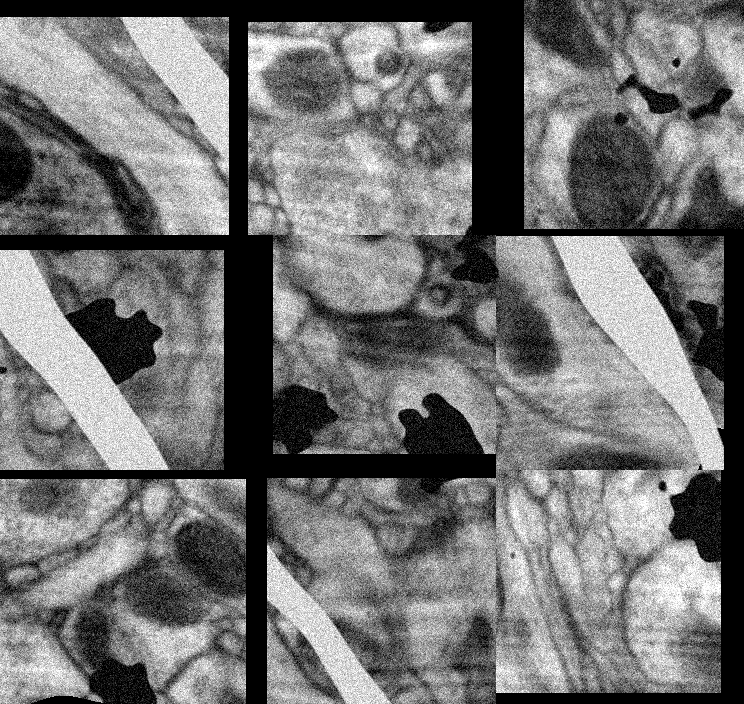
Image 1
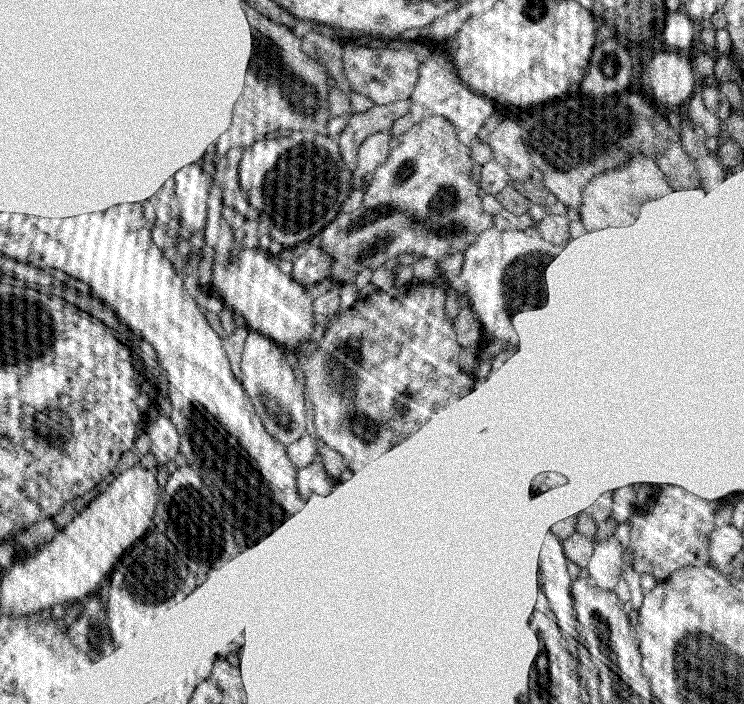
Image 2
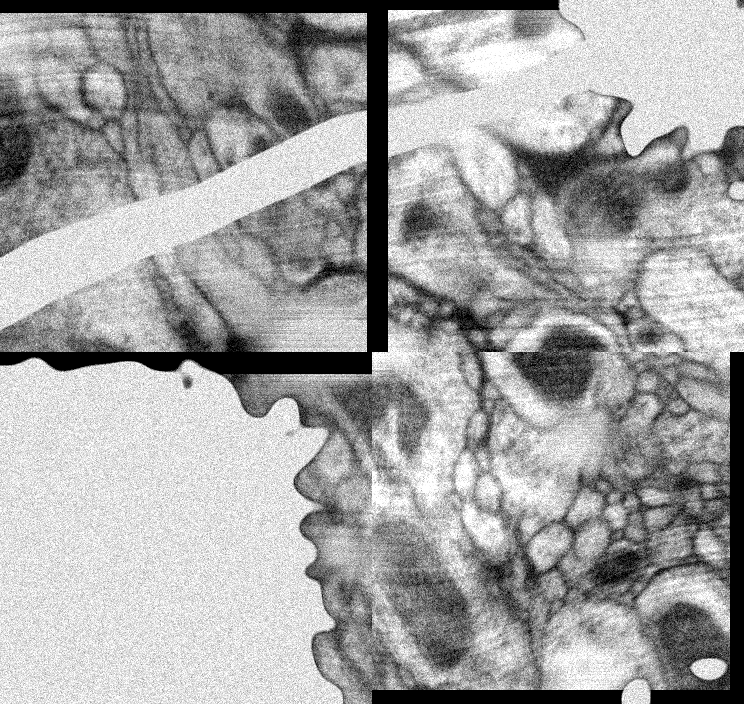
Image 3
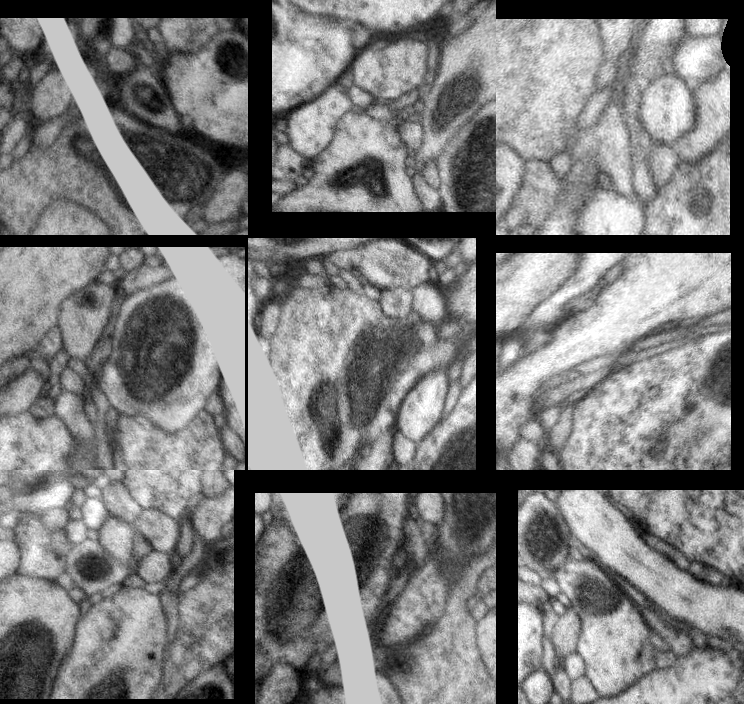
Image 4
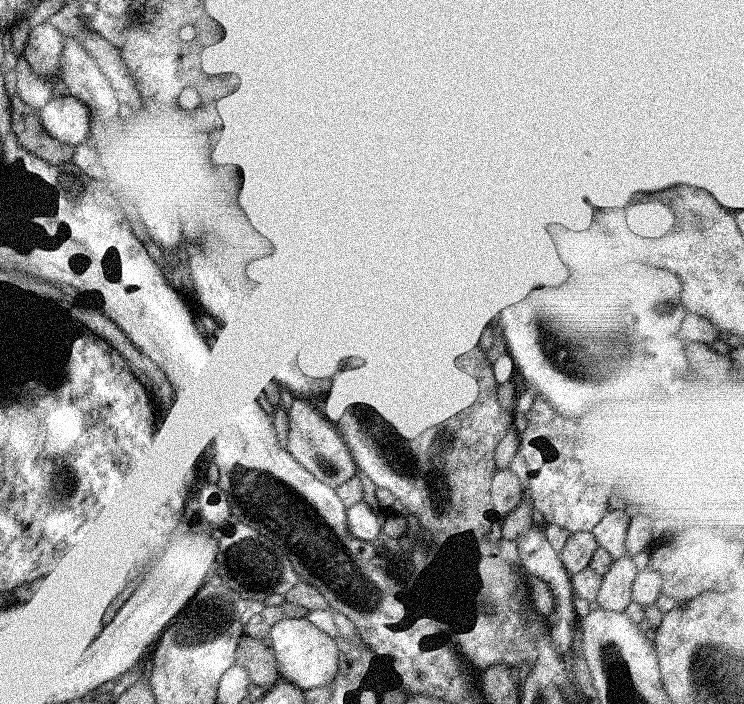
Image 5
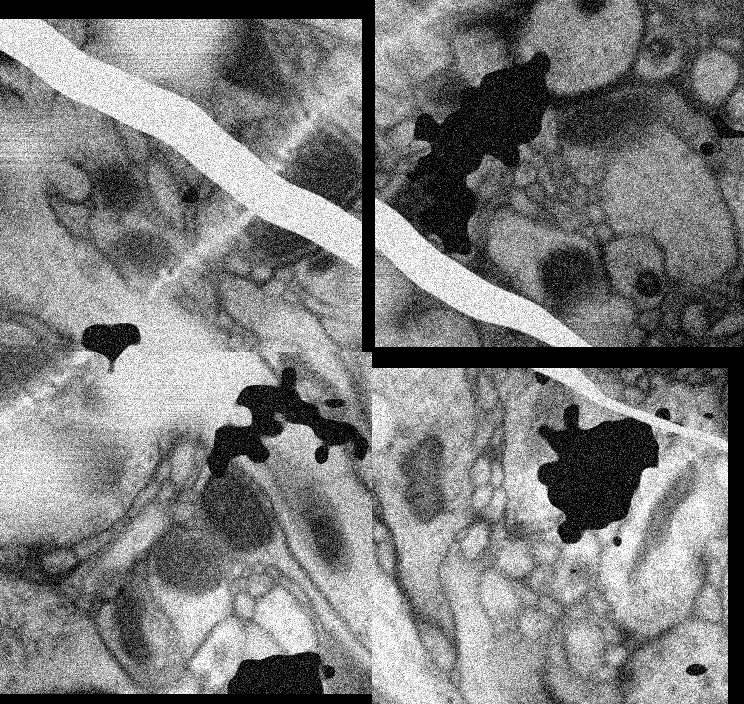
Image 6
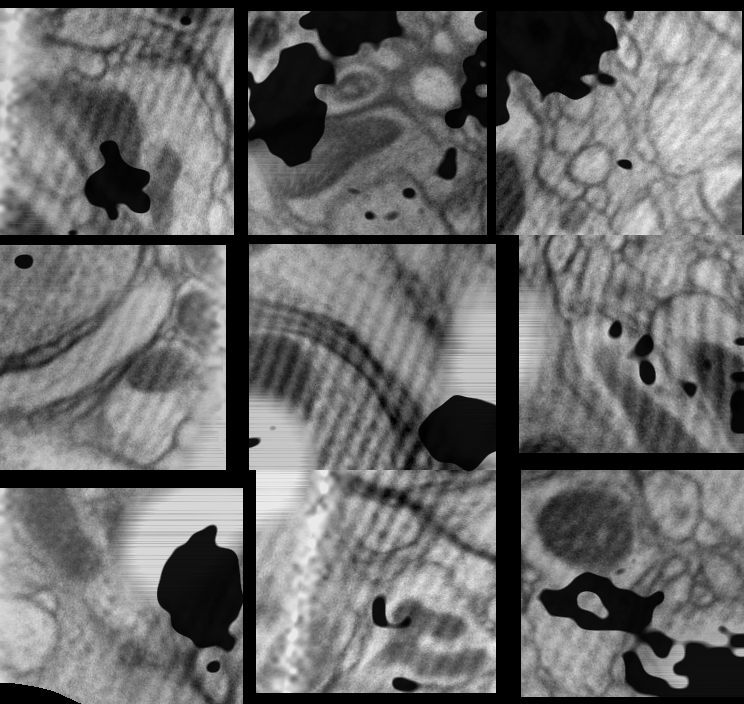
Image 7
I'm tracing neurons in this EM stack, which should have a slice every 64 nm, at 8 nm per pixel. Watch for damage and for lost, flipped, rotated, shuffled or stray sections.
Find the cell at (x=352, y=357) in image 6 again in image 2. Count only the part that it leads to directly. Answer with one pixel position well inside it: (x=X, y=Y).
(x=271, y=303)

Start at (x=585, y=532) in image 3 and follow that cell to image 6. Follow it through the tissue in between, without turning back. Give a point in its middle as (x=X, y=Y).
(x=586, y=646)

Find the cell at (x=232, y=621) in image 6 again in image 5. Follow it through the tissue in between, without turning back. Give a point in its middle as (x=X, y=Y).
(x=233, y=690)

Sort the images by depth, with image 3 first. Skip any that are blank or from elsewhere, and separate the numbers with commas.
3, 4, 7, 5, 2, 1, 6

